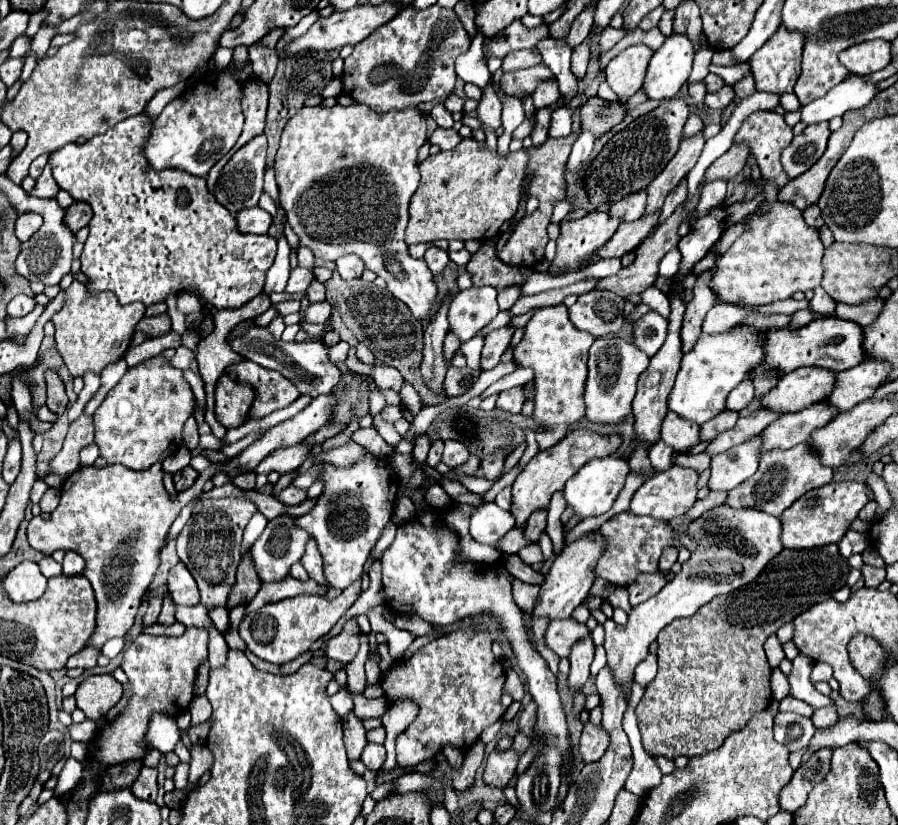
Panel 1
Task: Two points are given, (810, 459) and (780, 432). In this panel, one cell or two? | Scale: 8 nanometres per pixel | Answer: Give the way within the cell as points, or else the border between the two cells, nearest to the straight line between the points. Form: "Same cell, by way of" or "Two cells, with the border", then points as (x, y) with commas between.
Two cells, with the border (763, 453), (767, 452), (768, 450), (772, 451), (773, 449), (790, 449), (794, 448), (794, 446), (797, 446), (798, 444), (809, 443)

